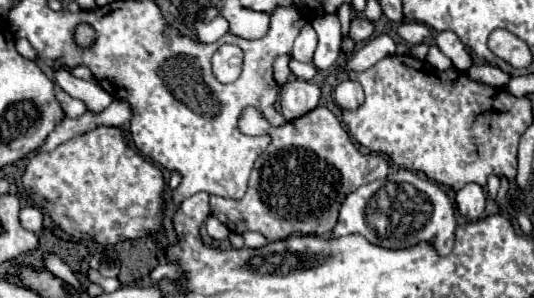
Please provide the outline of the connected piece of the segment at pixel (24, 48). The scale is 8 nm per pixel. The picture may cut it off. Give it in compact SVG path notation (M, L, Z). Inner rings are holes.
M18 38L16 40L16 50L24 56L24 58L28 58L28 60L38 60L38 52L32 48L32 44L28 42L28 40L24 40L24 38Z

